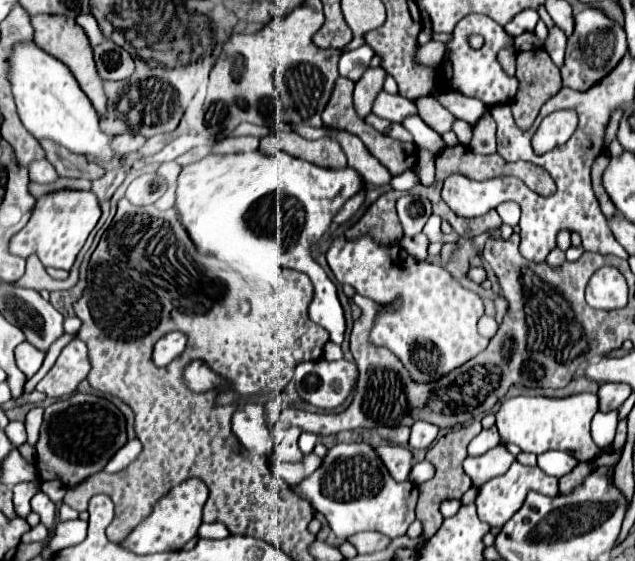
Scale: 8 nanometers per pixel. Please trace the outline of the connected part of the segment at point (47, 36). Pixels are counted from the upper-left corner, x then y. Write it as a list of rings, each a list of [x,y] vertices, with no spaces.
[[[31,16],[31,24],[33,24],[33,40],[35,44],[49,52],[51,56],[59,58],[75,76],[75,80],[79,82],[81,90],[89,96],[93,108],[103,114],[105,112],[105,90],[103,90],[103,80],[99,78],[97,70],[95,70],[95,62],[93,62],[93,50],[89,44],[89,38],[85,34],[85,30],[75,22],[75,20],[67,20],[67,16]]]

